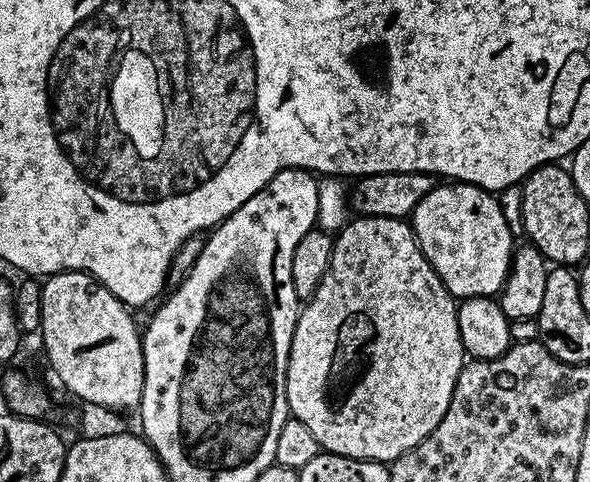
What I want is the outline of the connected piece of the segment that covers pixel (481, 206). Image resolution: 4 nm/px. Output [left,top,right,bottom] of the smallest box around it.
[412,181,516,300]

